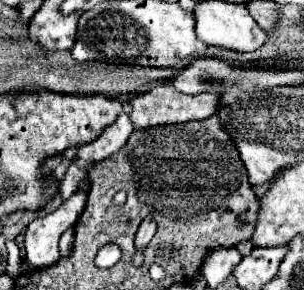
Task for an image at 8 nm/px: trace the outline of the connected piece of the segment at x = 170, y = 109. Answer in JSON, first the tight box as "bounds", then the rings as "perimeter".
{"bounds":[127,81,217,129],"perimeter":[[[159,81],[159,85],[149,91],[135,97],[129,97],[127,103],[131,105],[129,119],[133,121],[133,129],[149,129],[155,125],[171,125],[171,123],[185,123],[193,119],[205,119],[211,117],[217,111],[217,93],[199,93],[199,95],[185,95],[173,87],[169,87],[165,81]]]}

